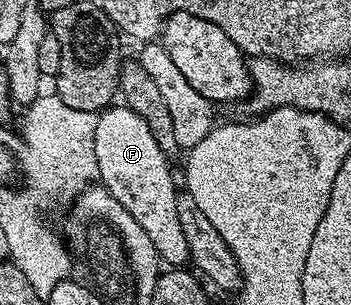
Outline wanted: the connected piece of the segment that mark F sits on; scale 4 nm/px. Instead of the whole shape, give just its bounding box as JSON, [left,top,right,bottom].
[95,104,189,267]

